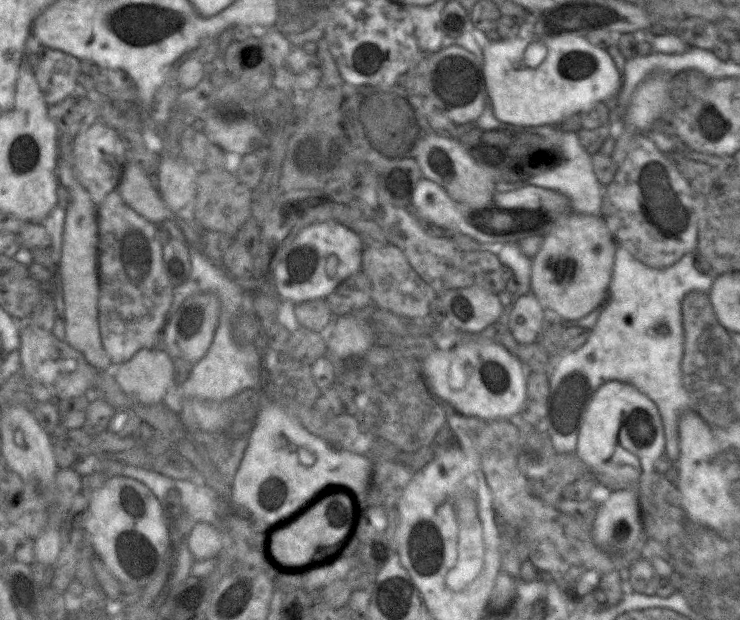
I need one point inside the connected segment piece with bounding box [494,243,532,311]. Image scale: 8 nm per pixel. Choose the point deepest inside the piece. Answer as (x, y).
(510, 254)

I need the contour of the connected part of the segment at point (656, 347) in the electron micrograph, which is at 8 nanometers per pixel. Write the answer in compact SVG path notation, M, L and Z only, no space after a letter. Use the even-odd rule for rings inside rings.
M617 247L608 295L600 305L602 311L596 325L591 330L589 339L580 349L569 354L557 355L560 357L553 361L547 418L543 425L537 425L535 428L548 434L557 453L576 453L578 434L591 397L602 384L609 381L621 381L633 385L656 404L664 427L664 454L673 463L678 462L680 454L679 418L688 410L699 412L683 385L681 364L685 340L681 303L684 296L691 291L709 293L715 279L714 273L702 274L697 271L693 262L694 253L688 253L672 266L655 269L635 259L625 248Z

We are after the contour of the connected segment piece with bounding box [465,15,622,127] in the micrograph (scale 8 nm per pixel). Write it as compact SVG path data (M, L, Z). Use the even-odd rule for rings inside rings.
M469 15L465 31L473 35L482 50L488 102L496 118L504 123L526 127L556 125L569 116L583 113L595 104L617 96L622 87L622 77L607 49L593 46L583 35L537 36L521 28L514 38L488 43L485 33L469 21Z

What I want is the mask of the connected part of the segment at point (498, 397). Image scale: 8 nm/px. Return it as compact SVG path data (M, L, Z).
M498 343L437 348L419 364L431 393L462 415L508 420L522 409L526 398L527 369L516 355Z

